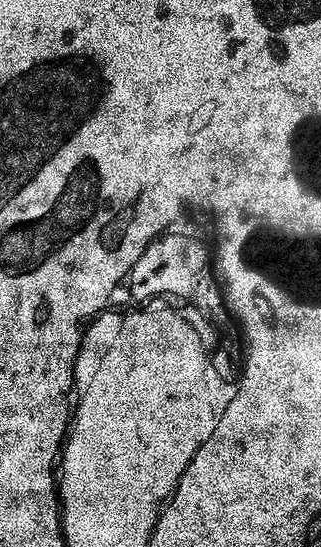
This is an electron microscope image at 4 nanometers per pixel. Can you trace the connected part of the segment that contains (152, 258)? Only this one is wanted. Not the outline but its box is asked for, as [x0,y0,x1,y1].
[132,232,224,313]

